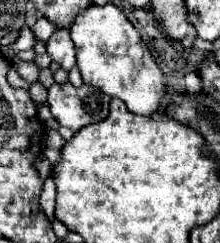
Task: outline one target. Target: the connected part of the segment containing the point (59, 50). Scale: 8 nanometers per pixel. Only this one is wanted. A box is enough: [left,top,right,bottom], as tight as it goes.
[46,28,76,72]

